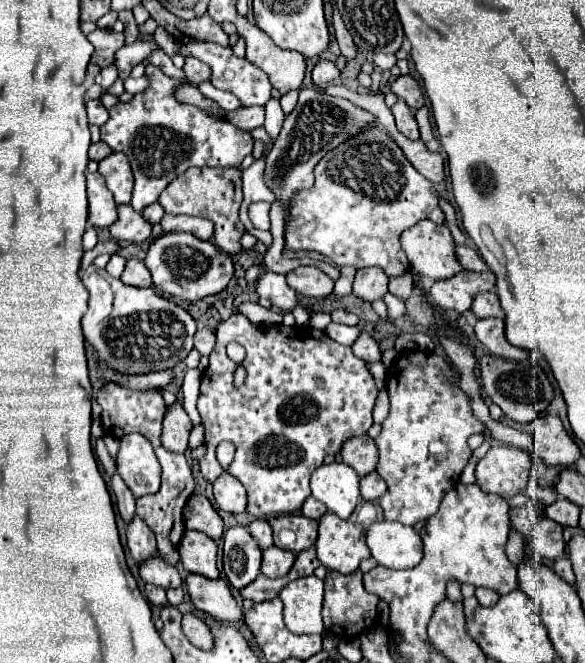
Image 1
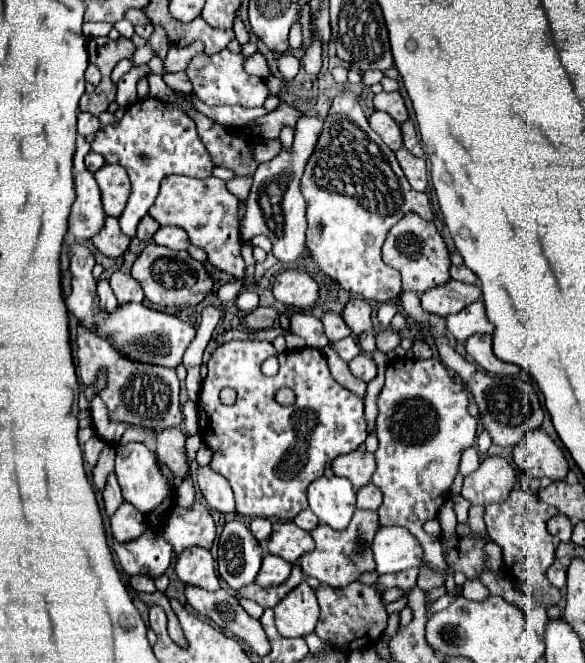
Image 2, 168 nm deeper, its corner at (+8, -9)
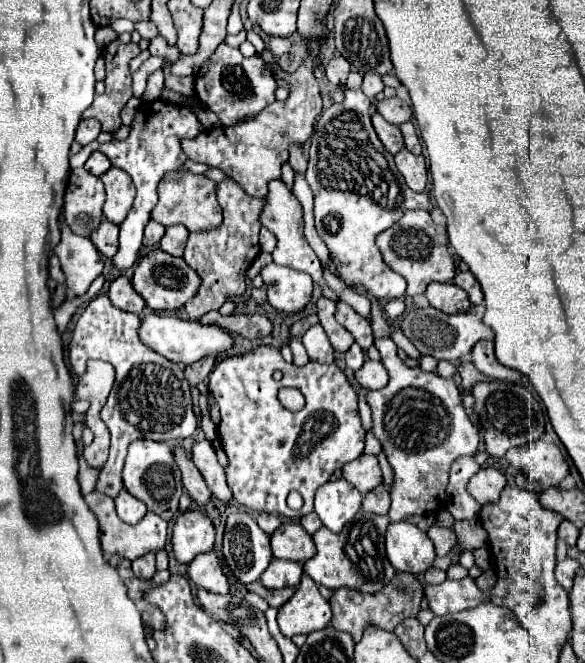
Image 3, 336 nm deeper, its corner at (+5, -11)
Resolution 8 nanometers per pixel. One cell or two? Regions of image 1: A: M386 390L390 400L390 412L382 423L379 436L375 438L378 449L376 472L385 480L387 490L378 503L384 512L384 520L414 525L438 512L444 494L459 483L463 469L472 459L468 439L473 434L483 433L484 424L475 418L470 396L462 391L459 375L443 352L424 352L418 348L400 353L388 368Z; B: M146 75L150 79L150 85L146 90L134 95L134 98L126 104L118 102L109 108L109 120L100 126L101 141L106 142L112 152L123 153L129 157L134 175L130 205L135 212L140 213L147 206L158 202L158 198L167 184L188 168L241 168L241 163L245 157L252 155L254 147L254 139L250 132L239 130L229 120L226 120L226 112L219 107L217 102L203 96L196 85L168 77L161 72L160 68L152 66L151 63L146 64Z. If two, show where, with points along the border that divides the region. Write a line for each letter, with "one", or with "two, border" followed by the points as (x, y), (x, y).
A: one
B: two, border (181, 82), (173, 91), (173, 95), (177, 100), (195, 105), (211, 115), (224, 118)

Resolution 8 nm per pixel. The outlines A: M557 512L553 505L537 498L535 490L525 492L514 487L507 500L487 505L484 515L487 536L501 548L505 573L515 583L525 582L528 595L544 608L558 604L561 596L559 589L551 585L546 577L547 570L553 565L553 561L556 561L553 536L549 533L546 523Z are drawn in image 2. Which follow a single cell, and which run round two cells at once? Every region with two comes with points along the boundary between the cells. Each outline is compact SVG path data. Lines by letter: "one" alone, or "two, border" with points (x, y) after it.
A: one

